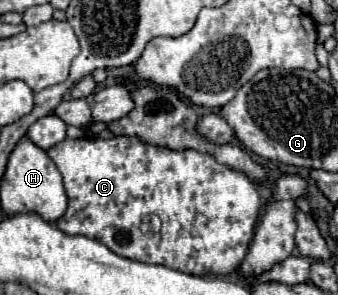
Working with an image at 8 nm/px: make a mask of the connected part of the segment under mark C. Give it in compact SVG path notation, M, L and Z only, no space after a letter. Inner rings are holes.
M126 135L112 139L66 137L46 153L56 163L64 179L68 209L58 219L56 227L68 235L86 235L104 243L122 257L142 263L162 263L190 275L228 275L238 269L250 247L260 215L260 195L256 185L242 171L234 171L218 163L208 153L198 153L194 149L174 151L168 147L142 143L138 137ZM144 215L158 215L162 219L162 229L150 237L144 235L140 231L140 221Z

